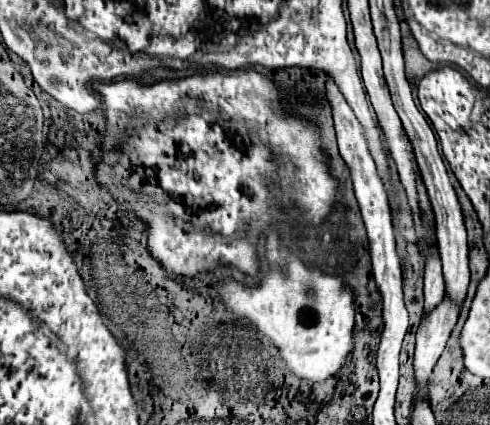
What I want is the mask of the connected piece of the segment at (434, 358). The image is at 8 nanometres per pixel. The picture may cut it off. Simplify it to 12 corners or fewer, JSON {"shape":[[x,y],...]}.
{"shape":[[443,299],[421,321],[411,409],[429,401],[429,377],[457,323]]}

